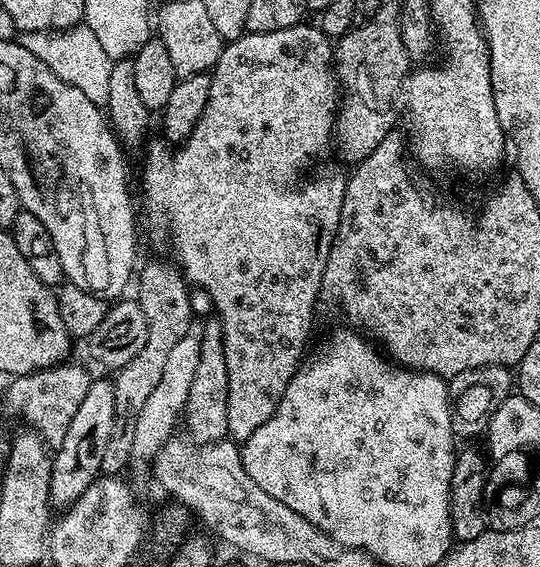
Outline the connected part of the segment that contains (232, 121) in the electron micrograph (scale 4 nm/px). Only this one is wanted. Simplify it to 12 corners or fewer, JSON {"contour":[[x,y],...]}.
{"contour":[[319,25],[244,33],[140,190],[224,333],[229,435],[304,354],[345,175]]}

